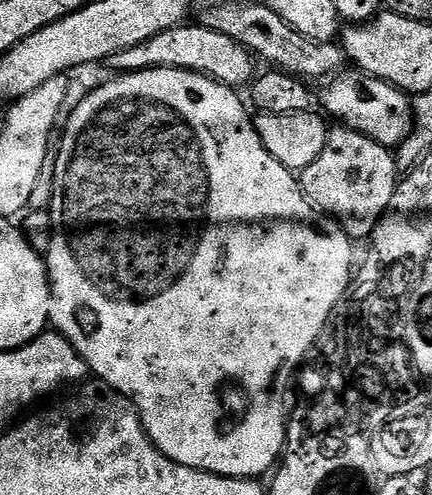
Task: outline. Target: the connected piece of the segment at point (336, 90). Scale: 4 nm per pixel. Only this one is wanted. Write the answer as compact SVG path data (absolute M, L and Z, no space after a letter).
M346 69L333 76L323 87L326 88L322 91L323 108L321 107L321 110L331 120L332 118L338 119L334 121L341 126L359 131L361 135L367 135L381 147L391 149L401 147L404 140L413 135L416 126L416 112L411 96L401 91L396 85L372 77L364 71Z

